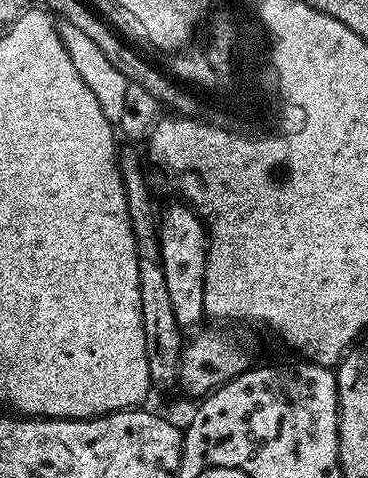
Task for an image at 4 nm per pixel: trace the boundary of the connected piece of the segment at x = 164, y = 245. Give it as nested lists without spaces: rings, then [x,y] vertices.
[[[174,202],[174,207],[162,210],[157,228],[157,244],[163,261],[163,278],[167,281],[167,290],[171,296],[171,306],[175,321],[183,329],[196,325],[206,318],[203,305],[203,285],[205,284],[205,266],[209,256],[207,228],[200,215],[184,202]]]

